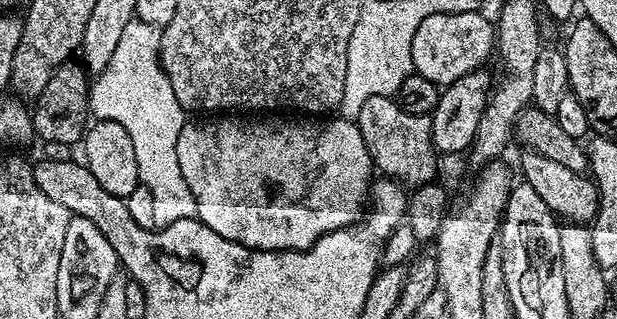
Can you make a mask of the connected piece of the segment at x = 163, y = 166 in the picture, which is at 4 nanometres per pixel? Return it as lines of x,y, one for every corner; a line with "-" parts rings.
137,18
128,22
107,68
93,77
90,110
95,121
115,120
127,130
139,166
141,187
152,190
152,202
156,202
156,225
165,226
195,219
198,211
196,198
192,198
192,190
188,190
176,158
176,142
188,116
180,102
176,102
176,94
172,94
172,86
162,69
158,58
161,45
159,29

